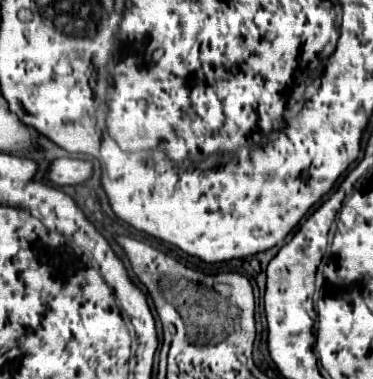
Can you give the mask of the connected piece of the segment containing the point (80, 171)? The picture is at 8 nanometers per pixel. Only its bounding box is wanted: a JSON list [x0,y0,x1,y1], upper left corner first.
[48,158,92,186]

